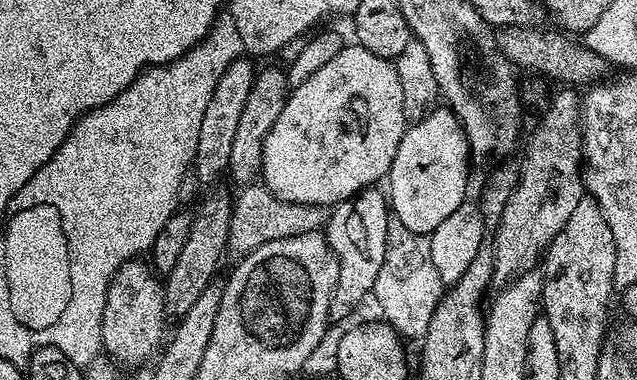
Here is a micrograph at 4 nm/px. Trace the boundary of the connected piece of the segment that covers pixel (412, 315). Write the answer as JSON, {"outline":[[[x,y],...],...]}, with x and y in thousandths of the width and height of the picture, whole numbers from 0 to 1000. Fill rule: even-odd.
{"outline":[[[615,574],[606,603],[604,689],[584,766],[586,792],[600,811],[598,826],[630,887],[659,895],[677,853],[678,824],[697,771],[697,745],[678,687],[677,642],[667,616],[644,611],[634,589]]]}

